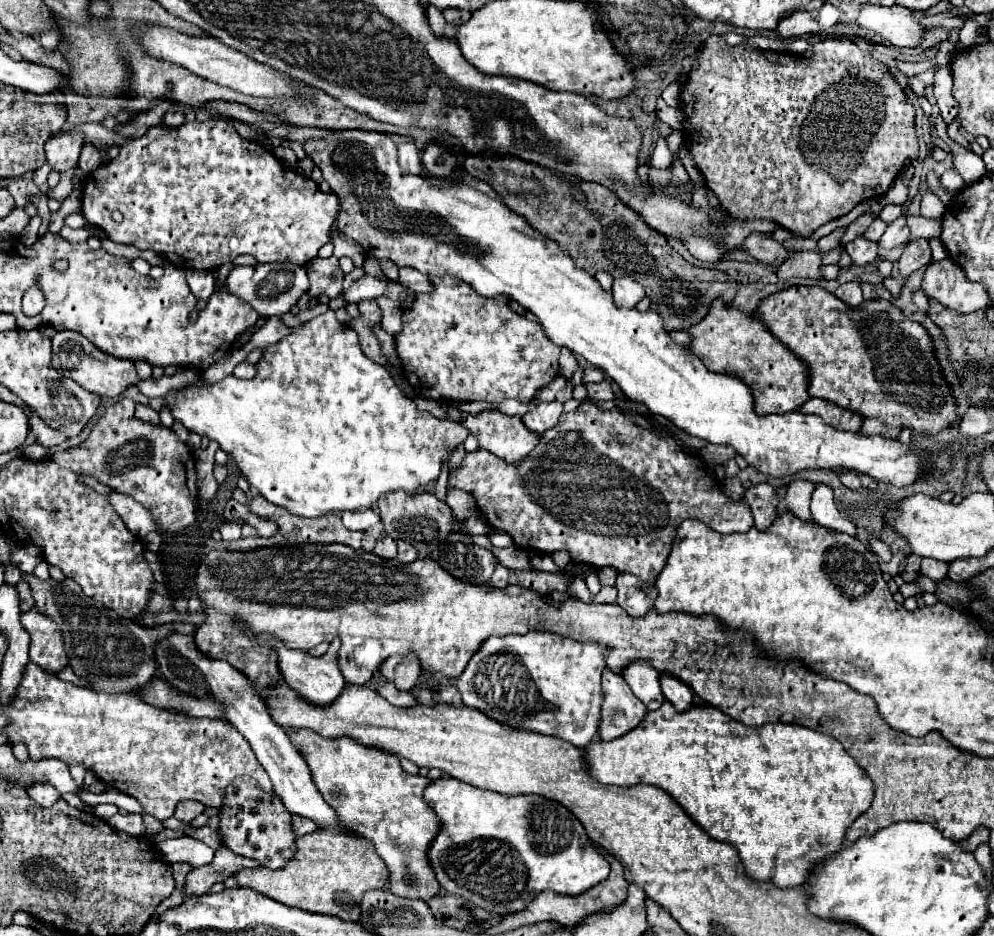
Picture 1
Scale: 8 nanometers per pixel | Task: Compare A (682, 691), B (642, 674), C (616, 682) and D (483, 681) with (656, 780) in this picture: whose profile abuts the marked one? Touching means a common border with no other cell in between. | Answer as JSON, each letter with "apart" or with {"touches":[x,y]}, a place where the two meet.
{"A":{"touches":[676,709]},"B":{"touches":[657,708]},"C":{"touches":[624,733]},"D":{"touches":[590,743]}}

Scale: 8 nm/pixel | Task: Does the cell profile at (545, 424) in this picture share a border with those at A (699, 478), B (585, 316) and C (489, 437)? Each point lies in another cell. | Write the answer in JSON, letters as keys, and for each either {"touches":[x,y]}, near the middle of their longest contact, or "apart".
{"A":{"touches":[554,425]},"B":"apart","C":{"touches":[527,428]}}

